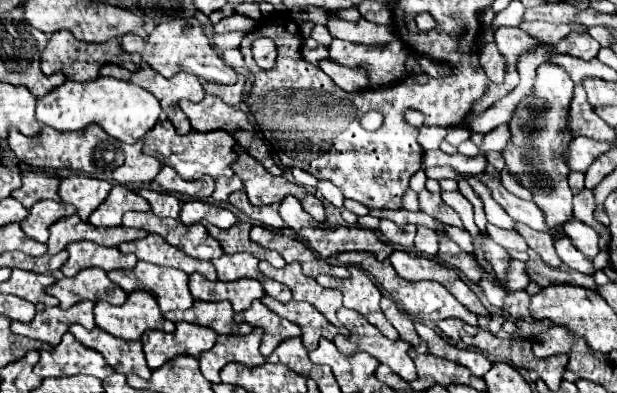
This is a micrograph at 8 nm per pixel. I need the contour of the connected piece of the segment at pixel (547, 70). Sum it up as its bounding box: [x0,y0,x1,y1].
[503,64,573,230]

